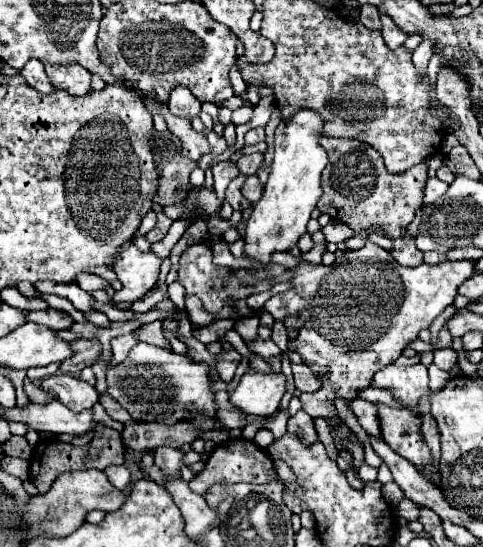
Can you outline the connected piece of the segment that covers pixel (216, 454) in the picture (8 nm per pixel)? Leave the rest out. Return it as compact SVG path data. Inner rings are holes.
M231 438L231 440L227 440L227 442L223 442L223 444L219 444L213 452L211 452L211 456L209 456L209 460L207 460L207 464L205 464L205 468L189 482L189 488L193 490L193 492L197 492L197 494L205 494L207 492L207 488L209 486L213 486L213 484L217 484L217 482L251 482L251 484L267 484L267 482L271 482L271 480L275 480L277 478L277 472L275 472L275 468L273 468L273 460L271 460L271 456L263 450L263 448L259 448L255 442L249 442L249 440L243 440L243 438Z

